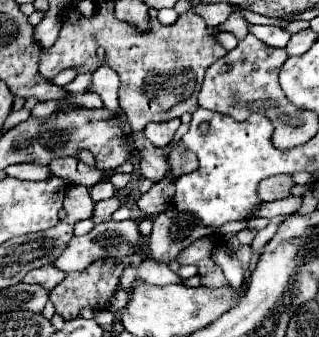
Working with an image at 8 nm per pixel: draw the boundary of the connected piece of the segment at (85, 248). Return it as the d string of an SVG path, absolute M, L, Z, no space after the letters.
M109 221L109 223L101 223L95 225L95 229L83 237L73 237L67 245L67 249L53 261L53 267L61 269L61 271L83 271L87 269L93 261L97 259L117 259L117 261L127 261L127 257L133 255L135 249L141 249L141 245L145 243L145 239L141 237L137 223L135 221Z

